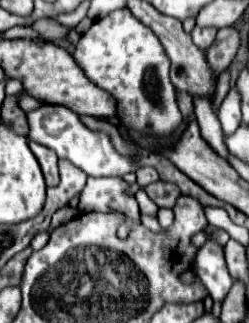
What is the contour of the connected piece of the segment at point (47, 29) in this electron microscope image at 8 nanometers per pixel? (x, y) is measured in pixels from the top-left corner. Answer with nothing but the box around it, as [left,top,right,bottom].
[32,18,66,42]

